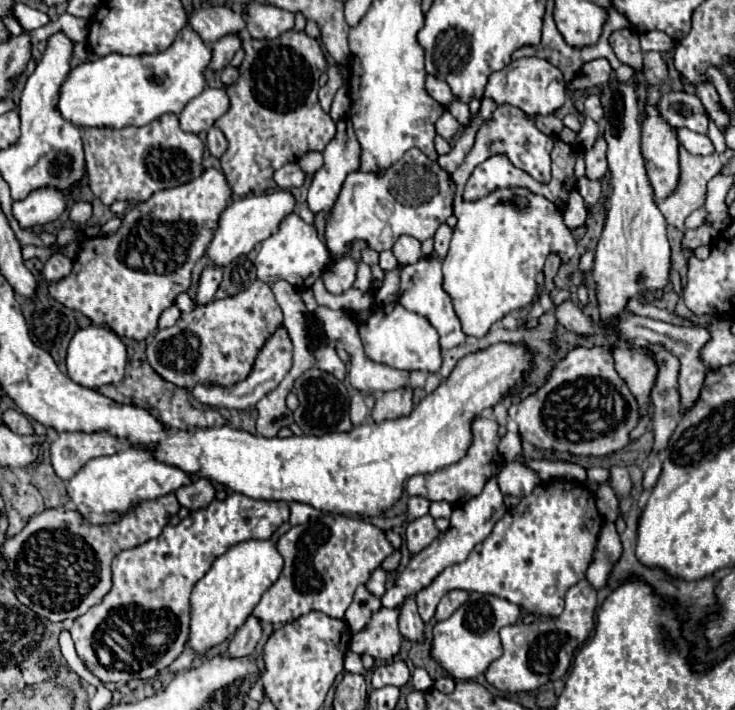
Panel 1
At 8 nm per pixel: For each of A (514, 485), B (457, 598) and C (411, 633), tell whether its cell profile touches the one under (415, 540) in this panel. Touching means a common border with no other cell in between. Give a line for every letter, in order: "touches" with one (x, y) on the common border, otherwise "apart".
A: apart
B: apart
C: apart

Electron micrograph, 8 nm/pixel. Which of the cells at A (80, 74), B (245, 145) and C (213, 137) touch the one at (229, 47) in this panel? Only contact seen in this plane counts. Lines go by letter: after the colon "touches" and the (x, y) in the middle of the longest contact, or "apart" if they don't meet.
A: touches (211, 58)
B: touches (241, 40)
C: apart

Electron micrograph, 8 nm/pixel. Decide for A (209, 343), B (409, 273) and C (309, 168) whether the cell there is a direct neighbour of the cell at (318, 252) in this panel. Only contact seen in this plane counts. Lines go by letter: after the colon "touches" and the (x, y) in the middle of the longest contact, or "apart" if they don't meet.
A: touches (260, 280)
B: apart
C: apart

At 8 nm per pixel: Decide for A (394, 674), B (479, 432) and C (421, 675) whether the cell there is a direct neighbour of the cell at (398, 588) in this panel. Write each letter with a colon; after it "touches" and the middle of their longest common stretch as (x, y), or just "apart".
A: apart
B: touches (476, 495)
C: apart

